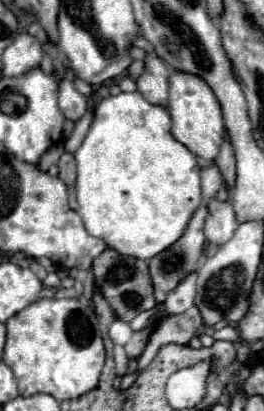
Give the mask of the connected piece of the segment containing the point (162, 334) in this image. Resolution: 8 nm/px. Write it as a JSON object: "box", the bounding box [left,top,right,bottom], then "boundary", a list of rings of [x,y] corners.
{"box":[120,307,202,389],"boundary":[[[196,307],[188,309],[182,315],[172,315],[172,317],[164,317],[160,321],[160,325],[154,329],[154,333],[148,339],[148,347],[144,349],[140,361],[138,361],[138,369],[134,373],[128,373],[122,377],[122,385],[120,389],[128,389],[136,377],[150,365],[152,361],[152,353],[156,353],[160,347],[168,345],[168,343],[176,343],[176,345],[188,345],[190,339],[194,337],[194,331],[202,327],[200,321],[200,311]]]}

